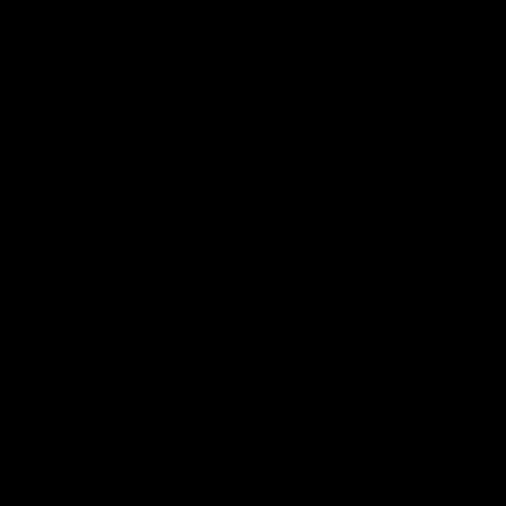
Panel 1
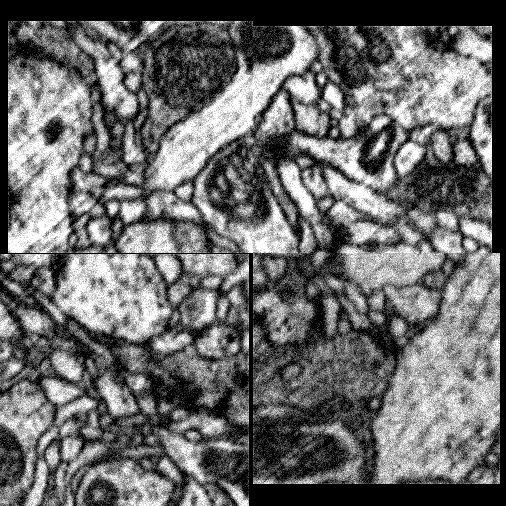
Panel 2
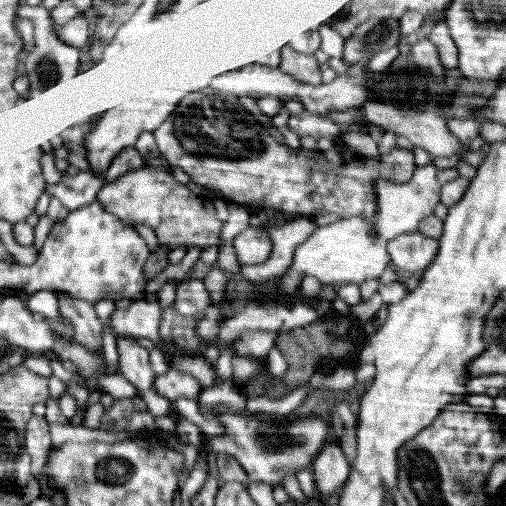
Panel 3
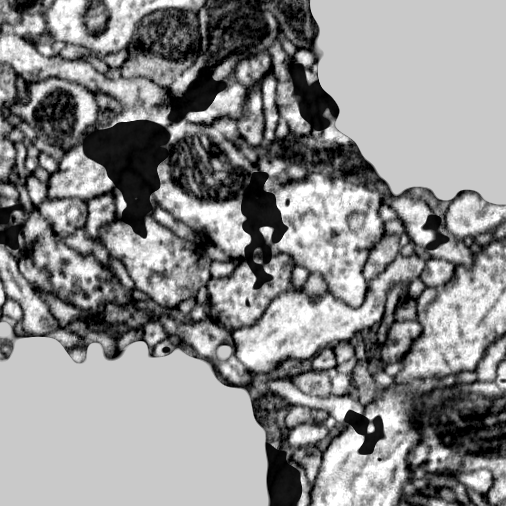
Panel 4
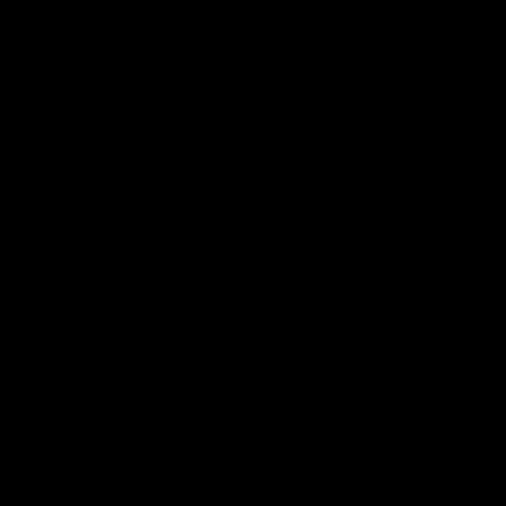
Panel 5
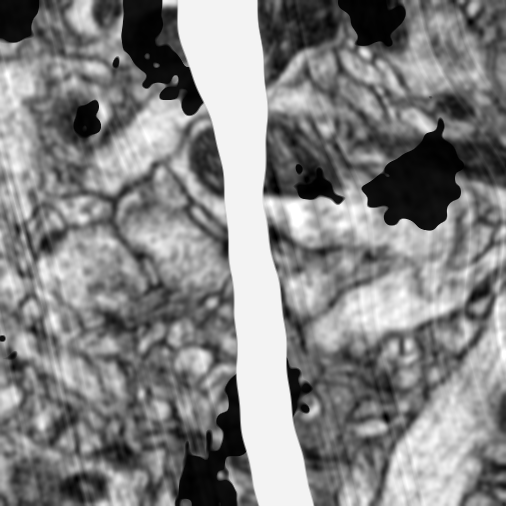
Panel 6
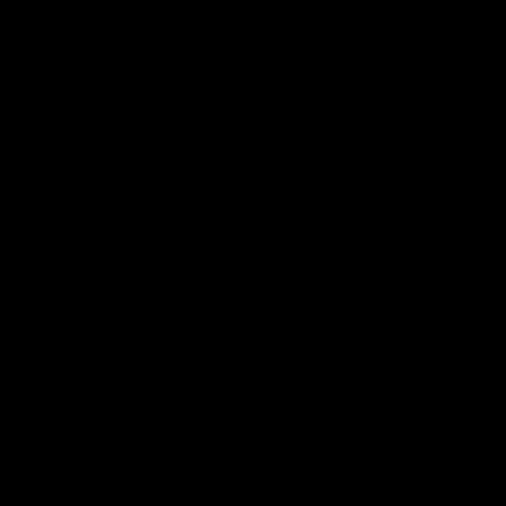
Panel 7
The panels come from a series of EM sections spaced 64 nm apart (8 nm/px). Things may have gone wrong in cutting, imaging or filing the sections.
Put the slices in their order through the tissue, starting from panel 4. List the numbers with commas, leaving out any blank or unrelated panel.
4, 6, 3, 2

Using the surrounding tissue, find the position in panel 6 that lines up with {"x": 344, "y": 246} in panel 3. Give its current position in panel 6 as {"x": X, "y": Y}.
{"x": 396, "y": 291}

